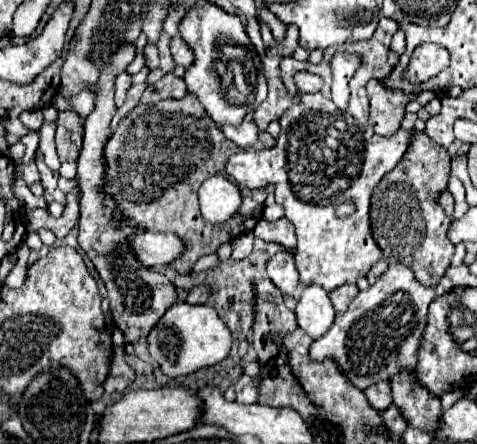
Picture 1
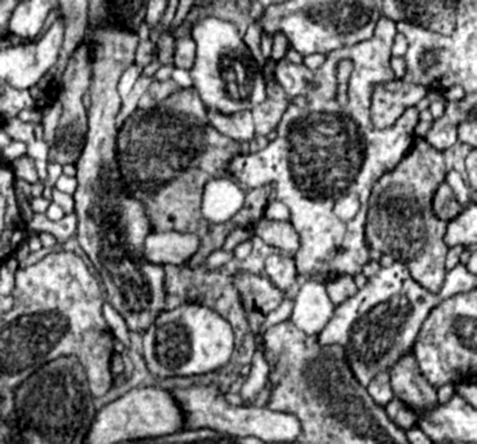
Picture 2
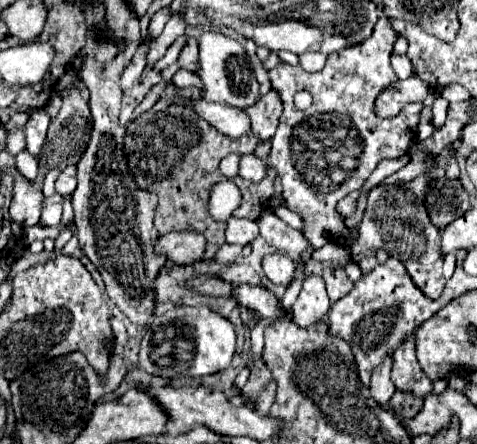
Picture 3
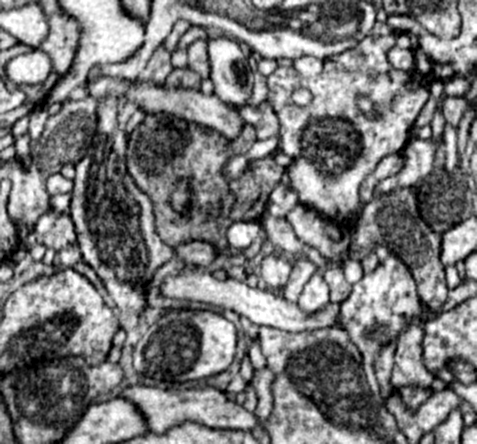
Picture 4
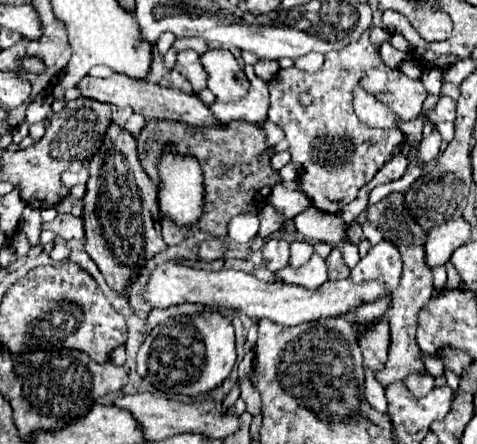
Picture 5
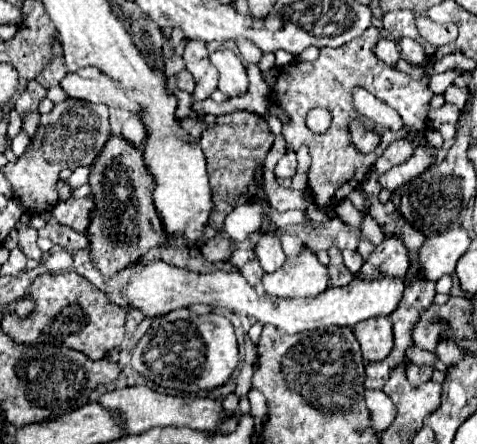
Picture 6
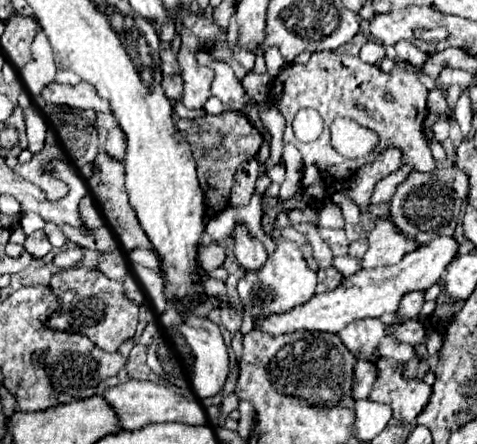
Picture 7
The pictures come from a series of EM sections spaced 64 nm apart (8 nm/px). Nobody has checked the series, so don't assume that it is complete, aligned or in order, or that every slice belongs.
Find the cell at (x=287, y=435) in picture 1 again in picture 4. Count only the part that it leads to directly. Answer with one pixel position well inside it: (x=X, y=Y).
(x=165, y=409)

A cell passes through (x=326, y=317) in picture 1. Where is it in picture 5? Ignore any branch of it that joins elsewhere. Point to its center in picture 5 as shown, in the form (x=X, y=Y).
(x=312, y=276)

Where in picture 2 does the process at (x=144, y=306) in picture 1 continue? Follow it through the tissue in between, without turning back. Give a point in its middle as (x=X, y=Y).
(x=112, y=227)

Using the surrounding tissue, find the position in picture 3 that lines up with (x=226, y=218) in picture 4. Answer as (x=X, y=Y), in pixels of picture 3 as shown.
(x=225, y=212)

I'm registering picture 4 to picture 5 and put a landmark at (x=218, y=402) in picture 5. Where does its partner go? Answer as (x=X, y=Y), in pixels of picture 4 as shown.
(x=216, y=394)

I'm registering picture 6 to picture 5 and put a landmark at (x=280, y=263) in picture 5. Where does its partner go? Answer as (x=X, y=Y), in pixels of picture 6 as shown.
(x=277, y=270)

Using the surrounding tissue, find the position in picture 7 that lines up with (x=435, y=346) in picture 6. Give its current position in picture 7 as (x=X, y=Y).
(x=430, y=348)

